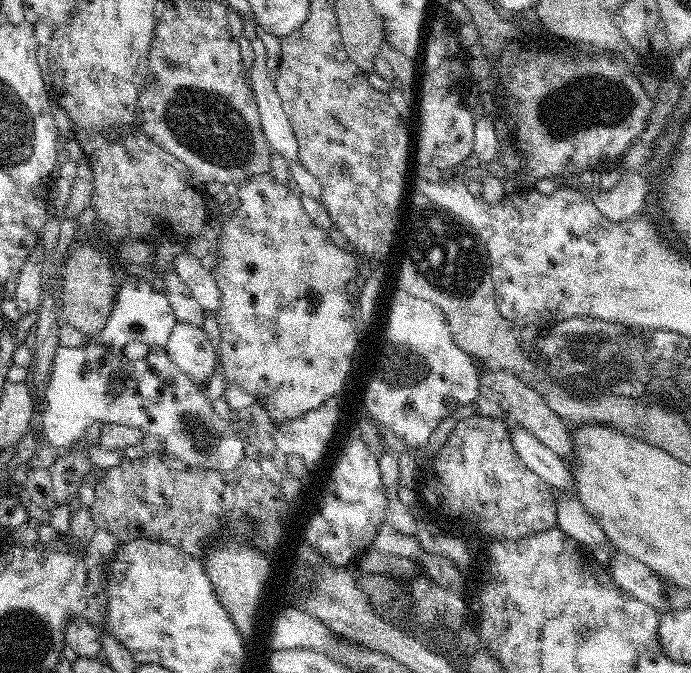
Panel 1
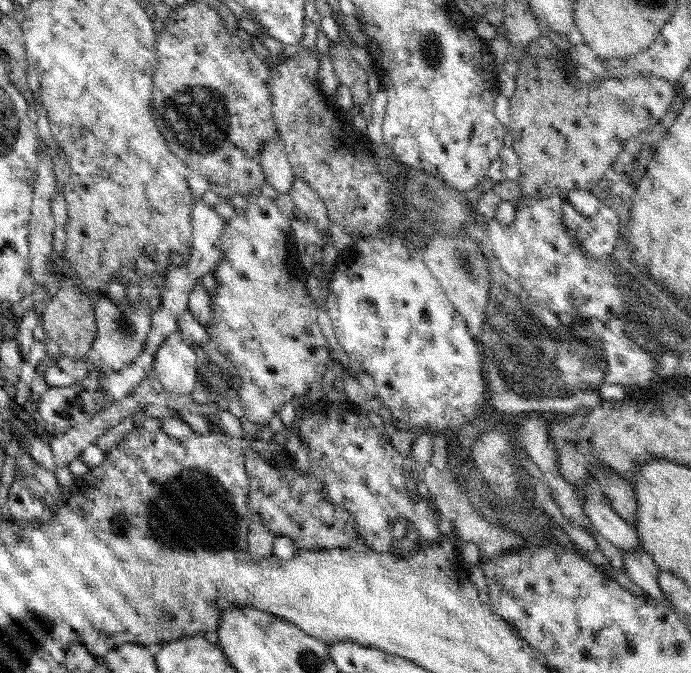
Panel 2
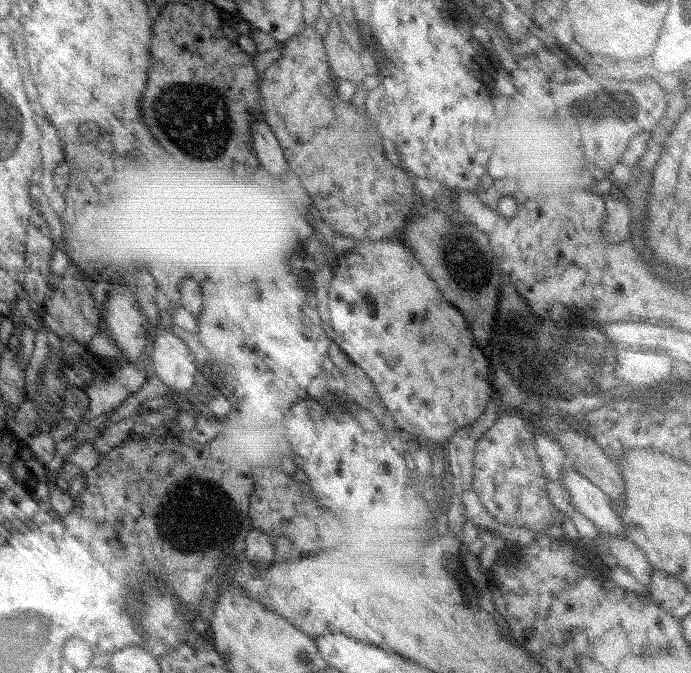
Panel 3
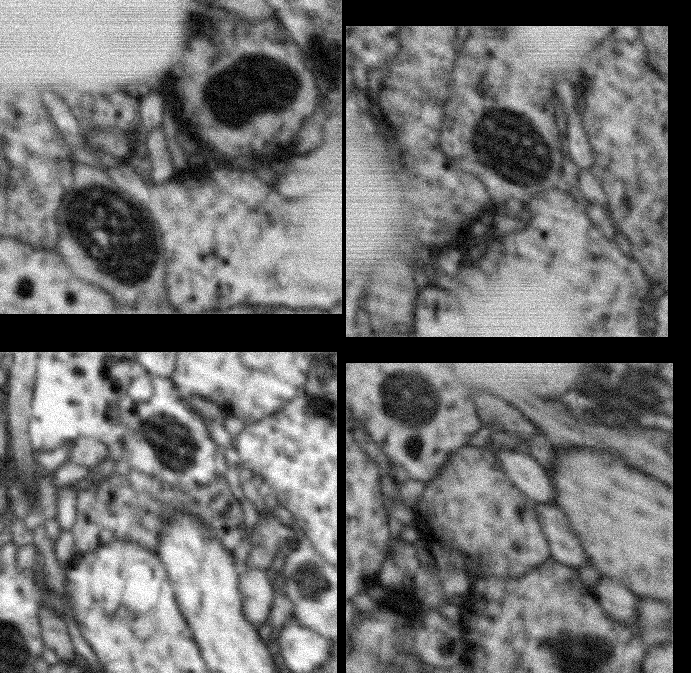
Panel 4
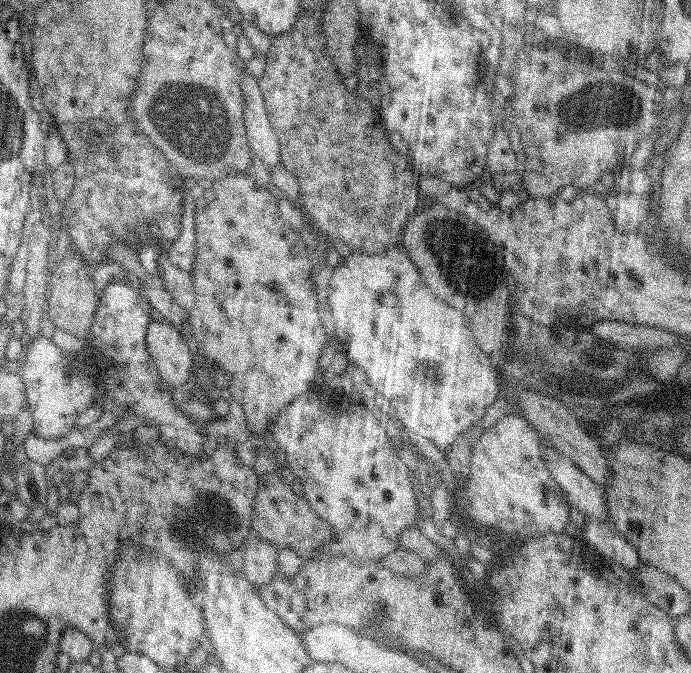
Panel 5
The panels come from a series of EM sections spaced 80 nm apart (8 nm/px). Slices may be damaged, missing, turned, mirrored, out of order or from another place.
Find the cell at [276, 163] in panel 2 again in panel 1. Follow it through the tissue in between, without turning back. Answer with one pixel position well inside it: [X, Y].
[280, 133]

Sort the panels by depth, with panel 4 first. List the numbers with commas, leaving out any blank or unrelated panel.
4, 1, 5, 3, 2

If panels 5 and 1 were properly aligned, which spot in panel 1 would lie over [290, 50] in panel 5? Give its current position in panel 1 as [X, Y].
[305, 54]

